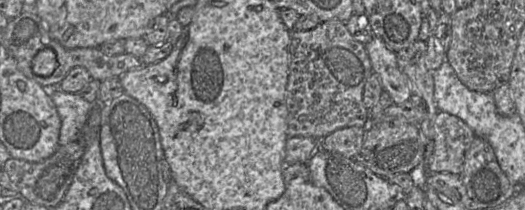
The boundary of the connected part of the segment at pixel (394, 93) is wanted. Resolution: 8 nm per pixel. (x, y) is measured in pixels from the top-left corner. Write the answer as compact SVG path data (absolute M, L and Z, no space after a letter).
M373 38L365 45L372 72L377 74L382 86L394 104L401 104L411 97L409 80L397 63L396 53L390 50L384 41Z

